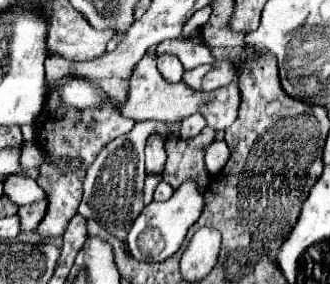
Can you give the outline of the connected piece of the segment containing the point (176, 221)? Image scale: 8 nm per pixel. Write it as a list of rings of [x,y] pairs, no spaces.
[[[196,181],[182,183],[174,191],[174,195],[164,203],[152,201],[148,207],[144,207],[142,215],[134,221],[134,225],[132,225],[130,233],[128,233],[128,247],[130,247],[132,257],[138,259],[138,261],[146,261],[146,263],[158,263],[158,261],[164,261],[164,259],[172,257],[180,249],[188,229],[202,215],[204,207],[206,207],[204,191],[200,191]]]

